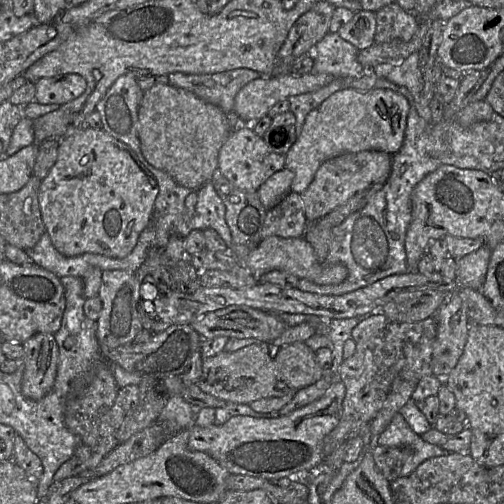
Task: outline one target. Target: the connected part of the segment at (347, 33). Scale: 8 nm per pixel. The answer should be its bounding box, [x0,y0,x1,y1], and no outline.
[337,10,376,51]

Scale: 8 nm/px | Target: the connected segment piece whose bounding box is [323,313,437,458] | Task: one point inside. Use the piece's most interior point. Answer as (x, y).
(384, 349)

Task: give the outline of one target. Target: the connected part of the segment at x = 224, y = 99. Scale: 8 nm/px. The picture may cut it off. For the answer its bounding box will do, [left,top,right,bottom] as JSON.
[168,68,262,115]

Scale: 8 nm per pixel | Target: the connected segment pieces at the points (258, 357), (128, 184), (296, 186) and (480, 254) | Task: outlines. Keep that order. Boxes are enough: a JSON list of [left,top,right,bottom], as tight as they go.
[[198,342,325,404],[39,129,159,258],[285,88,409,195],[456,245,492,288]]

